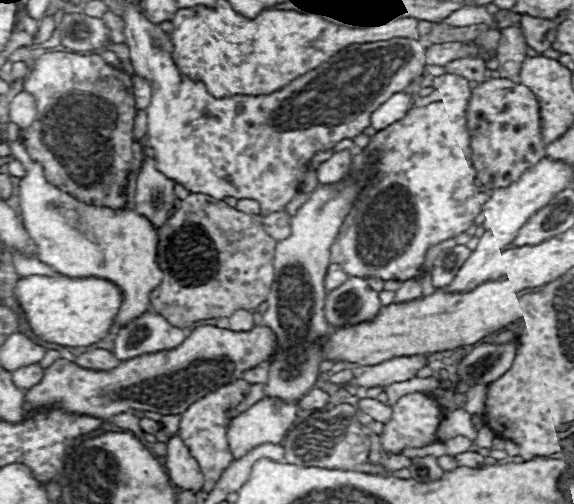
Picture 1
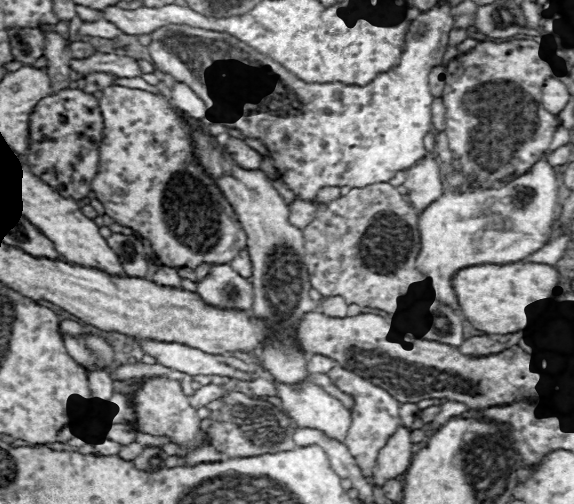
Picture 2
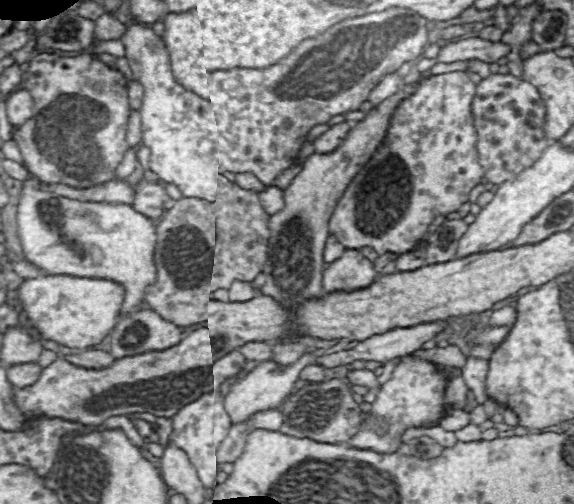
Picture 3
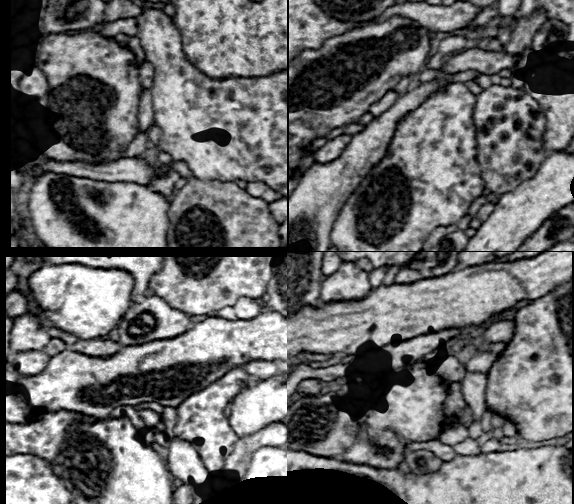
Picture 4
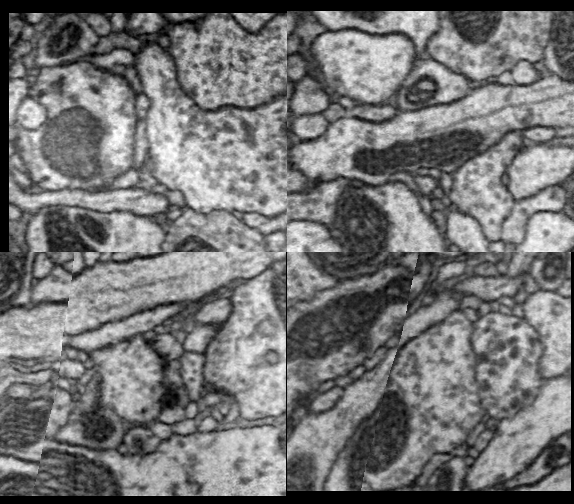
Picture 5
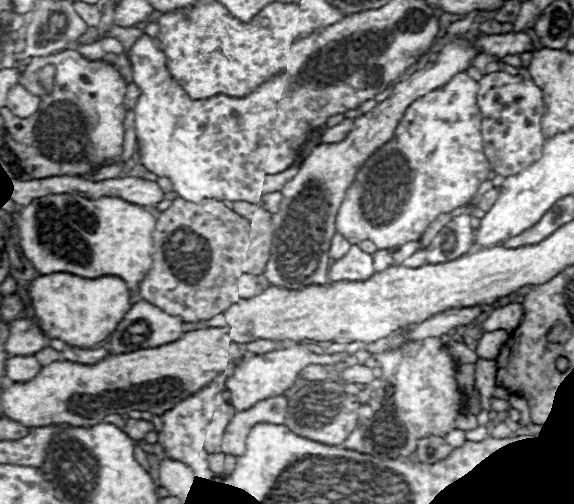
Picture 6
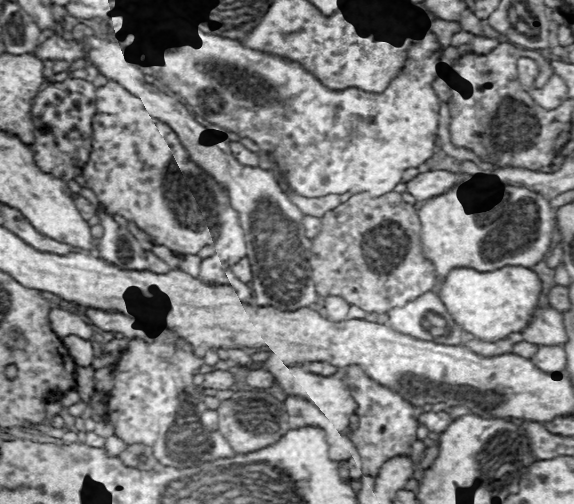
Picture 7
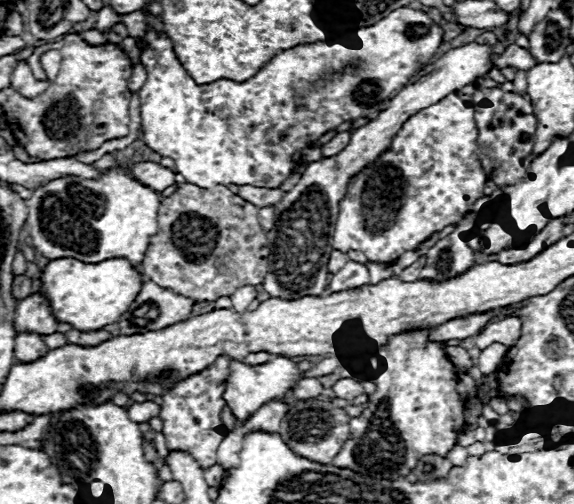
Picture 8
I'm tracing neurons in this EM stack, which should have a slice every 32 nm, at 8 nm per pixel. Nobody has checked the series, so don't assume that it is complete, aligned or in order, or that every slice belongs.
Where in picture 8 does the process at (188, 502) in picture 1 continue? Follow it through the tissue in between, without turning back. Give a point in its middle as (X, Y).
(171, 493)

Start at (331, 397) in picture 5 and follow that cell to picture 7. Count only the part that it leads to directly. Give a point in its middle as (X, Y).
(245, 157)

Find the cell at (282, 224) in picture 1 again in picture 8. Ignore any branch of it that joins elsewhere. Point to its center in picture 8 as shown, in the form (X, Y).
(267, 215)

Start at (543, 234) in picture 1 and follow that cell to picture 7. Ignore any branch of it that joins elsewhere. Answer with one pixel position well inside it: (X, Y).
(12, 220)

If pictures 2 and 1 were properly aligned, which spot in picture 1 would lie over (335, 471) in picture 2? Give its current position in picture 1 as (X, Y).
(242, 483)

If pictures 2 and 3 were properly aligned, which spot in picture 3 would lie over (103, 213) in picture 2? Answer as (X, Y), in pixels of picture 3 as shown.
(471, 199)

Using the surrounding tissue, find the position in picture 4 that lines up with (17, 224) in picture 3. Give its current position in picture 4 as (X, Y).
(29, 204)

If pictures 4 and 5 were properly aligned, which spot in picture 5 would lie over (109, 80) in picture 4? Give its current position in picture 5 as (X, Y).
(104, 112)

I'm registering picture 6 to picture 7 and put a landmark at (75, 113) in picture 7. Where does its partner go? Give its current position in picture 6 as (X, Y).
(497, 107)

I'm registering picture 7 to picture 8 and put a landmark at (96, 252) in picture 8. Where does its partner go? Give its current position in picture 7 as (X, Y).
(482, 261)

